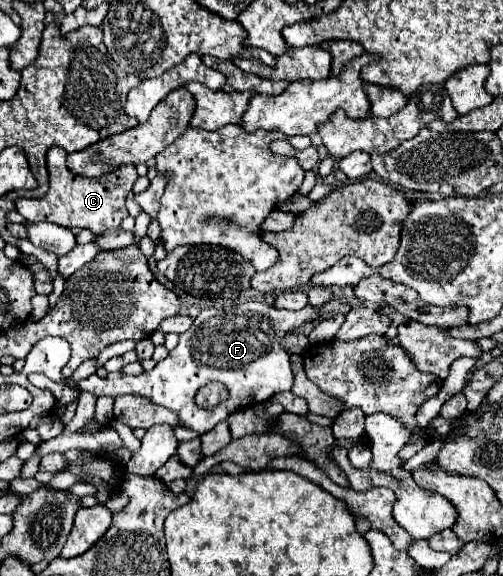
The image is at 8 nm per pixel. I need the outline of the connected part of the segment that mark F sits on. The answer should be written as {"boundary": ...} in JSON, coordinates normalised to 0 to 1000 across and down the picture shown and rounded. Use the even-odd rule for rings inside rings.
{"boundary":[[[509,521],[461,531],[453,538],[414,535],[394,545],[374,576],[358,580],[354,601],[322,628],[314,628],[306,642],[282,646],[274,653],[215,646],[211,656],[199,656],[195,649],[183,649],[171,660],[151,663],[147,674],[155,674],[159,681],[179,681],[191,691],[231,691],[247,684],[282,688],[310,705],[342,712],[354,722],[362,743],[410,753],[453,719],[489,708],[493,701],[521,701],[545,684],[581,674],[584,656],[577,639],[577,615],[557,601],[557,590],[573,576],[624,559],[640,542],[640,531],[604,531],[592,542],[553,538],[545,531],[533,531],[525,538],[525,524]],[[417,663],[445,667],[453,674],[453,694],[437,698],[425,708],[398,708],[386,698],[386,688],[402,670]]]}

